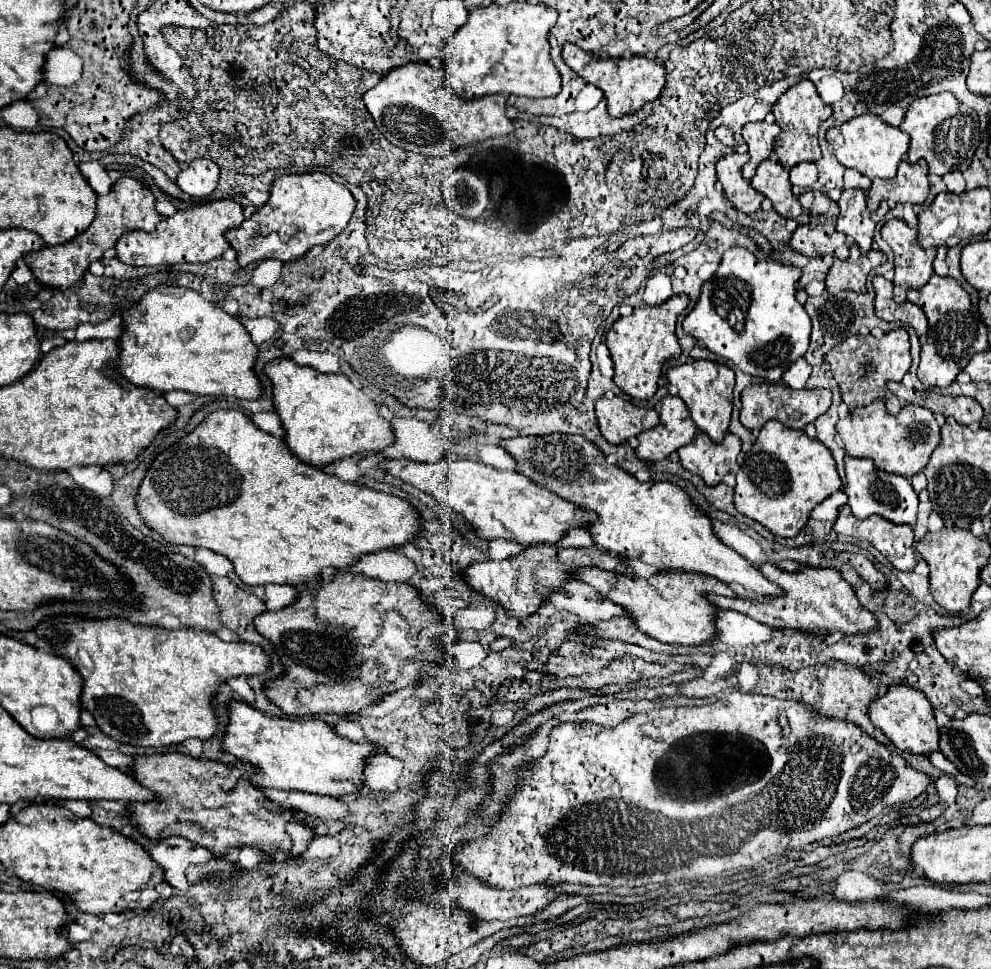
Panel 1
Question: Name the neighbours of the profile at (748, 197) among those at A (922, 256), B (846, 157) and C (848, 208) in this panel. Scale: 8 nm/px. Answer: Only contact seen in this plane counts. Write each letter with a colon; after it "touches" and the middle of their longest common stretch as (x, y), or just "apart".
A: apart
B: apart
C: apart

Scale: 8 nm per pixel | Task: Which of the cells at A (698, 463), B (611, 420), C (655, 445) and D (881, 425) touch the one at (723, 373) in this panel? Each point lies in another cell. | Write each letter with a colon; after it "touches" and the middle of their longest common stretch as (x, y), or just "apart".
A: touches (711, 438)
B: apart
C: touches (689, 412)
D: apart

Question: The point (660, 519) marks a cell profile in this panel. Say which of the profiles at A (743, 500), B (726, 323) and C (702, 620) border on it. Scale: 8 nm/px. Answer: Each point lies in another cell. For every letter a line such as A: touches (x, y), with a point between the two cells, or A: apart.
A: apart
B: apart
C: touches (697, 572)

